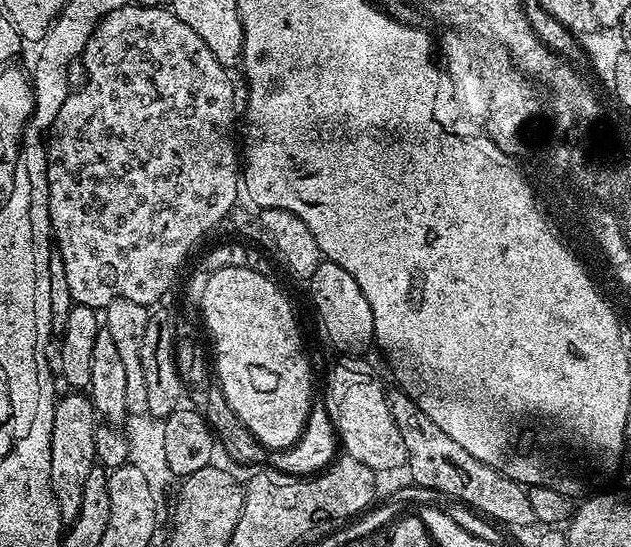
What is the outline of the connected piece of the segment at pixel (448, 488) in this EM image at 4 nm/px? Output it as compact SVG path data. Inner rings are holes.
M390 390L388 397L391 417L395 417L395 425L403 437L403 445L407 449L405 461L416 486L437 491L441 497L465 504L498 524L506 523L509 527L524 529L535 523L529 492L522 484L491 469L491 465L483 465L479 457L471 457L463 445L451 441L451 437L447 437L447 433L443 433L443 429L439 429L439 425L435 425L435 421L431 421L423 409L419 409L419 405L406 391Z

